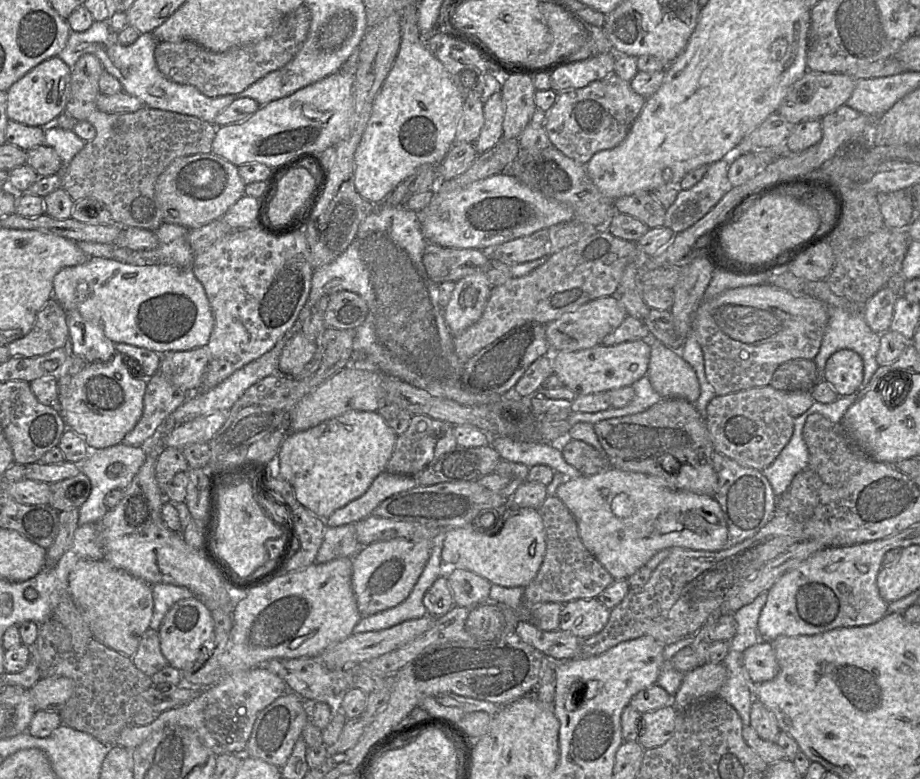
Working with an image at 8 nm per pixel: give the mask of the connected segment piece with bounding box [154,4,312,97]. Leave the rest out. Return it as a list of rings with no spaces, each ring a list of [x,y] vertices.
[[[303,4],[288,14],[268,37],[222,53],[212,52],[188,40],[158,42],[154,50],[155,62],[168,80],[194,86],[208,97],[238,94],[267,74],[284,67],[296,56],[307,38],[311,20],[311,11]]]

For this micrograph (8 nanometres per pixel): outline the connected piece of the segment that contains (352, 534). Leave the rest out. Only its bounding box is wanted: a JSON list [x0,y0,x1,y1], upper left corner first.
[315,523,365,563]

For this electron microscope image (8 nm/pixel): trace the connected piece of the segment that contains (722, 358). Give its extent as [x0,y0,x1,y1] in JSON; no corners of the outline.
[691,284,827,396]

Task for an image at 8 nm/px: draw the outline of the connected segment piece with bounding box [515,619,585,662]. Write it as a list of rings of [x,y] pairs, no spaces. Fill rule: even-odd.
[[[527,619],[518,622],[515,632],[525,643],[535,647],[554,662],[580,657],[585,640],[561,629],[541,630]]]

